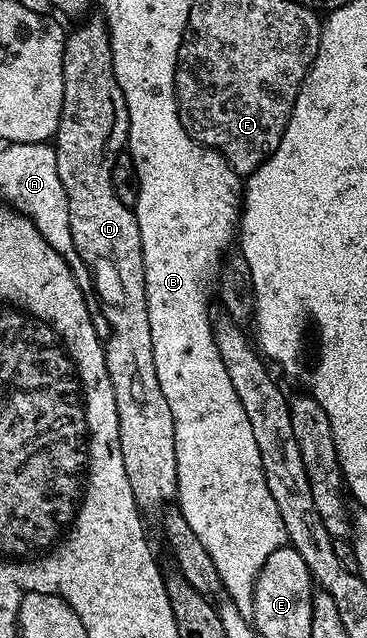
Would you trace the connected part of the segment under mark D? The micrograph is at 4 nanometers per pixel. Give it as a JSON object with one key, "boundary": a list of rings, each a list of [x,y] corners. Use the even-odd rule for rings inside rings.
{"boundary":[[[104,22],[89,23],[65,40],[63,57],[63,109],[55,136],[55,150],[59,181],[66,193],[67,218],[70,235],[74,239],[74,249],[83,263],[89,267],[89,275],[97,280],[100,300],[105,312],[100,316],[109,326],[109,340],[104,340],[105,368],[115,393],[115,405],[119,417],[119,441],[125,466],[124,479],[131,481],[131,493],[138,508],[148,513],[152,507],[165,505],[177,493],[177,466],[175,465],[175,425],[171,417],[171,405],[159,389],[159,377],[155,373],[155,357],[151,345],[151,325],[147,317],[145,300],[145,266],[143,265],[143,245],[139,237],[137,216],[130,208],[124,207],[113,192],[111,169],[117,158],[123,154],[129,142],[129,114],[123,93],[115,81],[113,58],[110,55],[109,33]]]}

